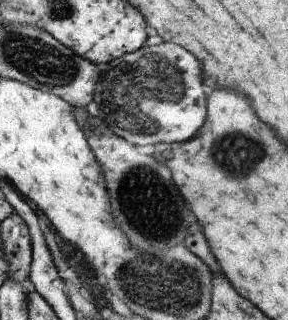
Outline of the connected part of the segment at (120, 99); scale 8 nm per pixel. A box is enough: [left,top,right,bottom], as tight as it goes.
[94,43,207,146]

